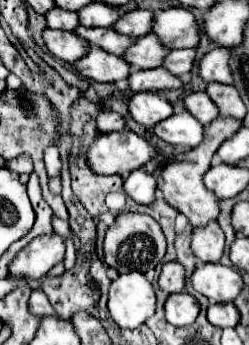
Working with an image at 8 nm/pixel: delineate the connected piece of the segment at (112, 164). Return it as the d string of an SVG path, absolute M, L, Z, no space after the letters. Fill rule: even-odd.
M130 129L102 133L88 149L88 163L98 175L122 175L146 165L158 153L156 145Z

